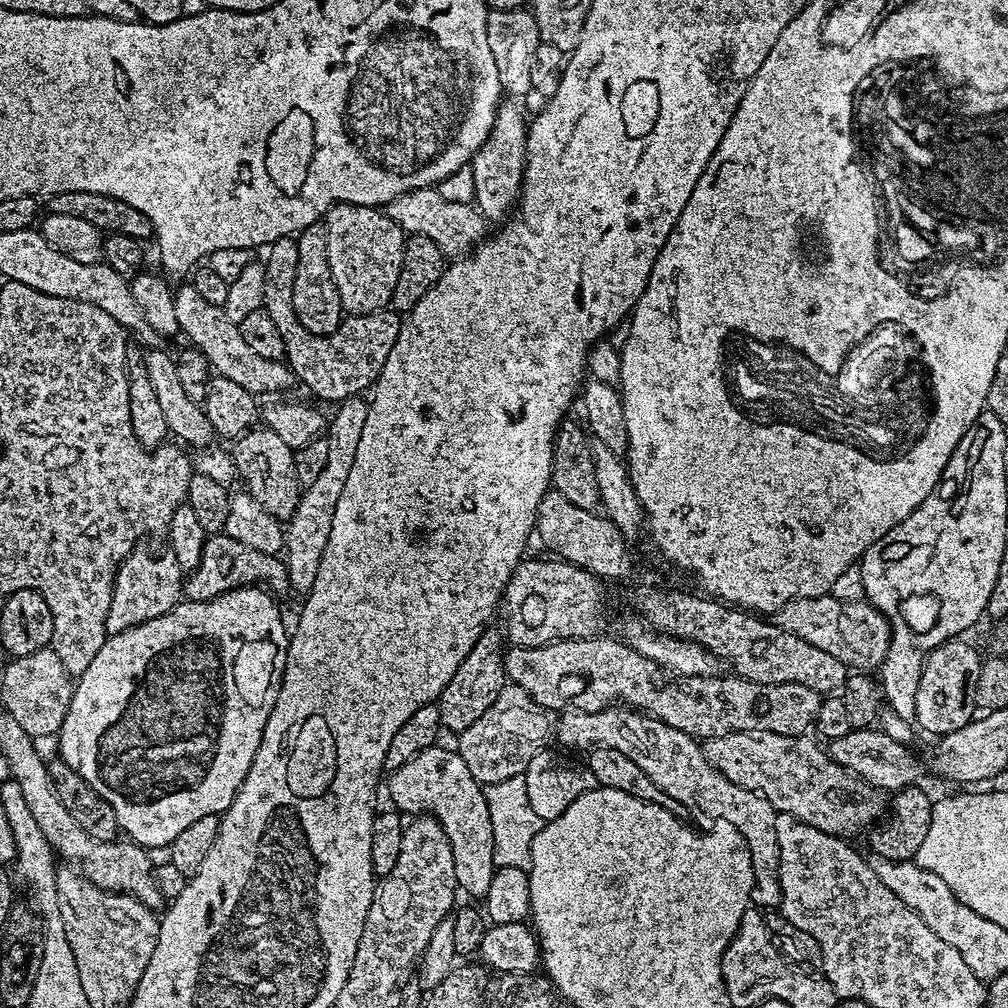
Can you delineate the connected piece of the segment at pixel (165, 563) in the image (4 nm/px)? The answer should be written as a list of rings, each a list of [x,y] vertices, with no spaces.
[[[129,551],[120,562],[112,581],[112,597],[104,622],[104,631],[108,636],[117,636],[171,612],[182,596],[182,569],[175,560],[167,555],[151,556],[148,552],[136,551]]]

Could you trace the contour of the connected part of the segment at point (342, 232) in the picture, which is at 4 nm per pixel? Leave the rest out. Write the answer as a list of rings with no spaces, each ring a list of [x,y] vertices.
[[[333,204],[326,213],[326,254],[334,286],[338,290],[341,309],[349,316],[370,315],[388,308],[392,296],[397,295],[398,274],[403,270],[406,233],[388,216],[387,211],[367,204]]]

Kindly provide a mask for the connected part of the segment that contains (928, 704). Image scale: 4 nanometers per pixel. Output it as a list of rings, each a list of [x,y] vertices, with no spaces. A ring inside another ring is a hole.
[[[953,638],[946,643],[933,648],[924,660],[922,678],[918,682],[918,698],[916,699],[915,723],[921,724],[928,732],[933,732],[933,737],[939,738],[953,732],[962,730],[962,726],[972,723],[974,719],[975,704],[973,701],[974,682],[977,681],[978,668],[982,657],[964,641],[964,638]]]

